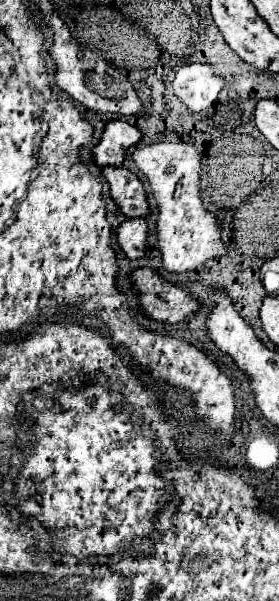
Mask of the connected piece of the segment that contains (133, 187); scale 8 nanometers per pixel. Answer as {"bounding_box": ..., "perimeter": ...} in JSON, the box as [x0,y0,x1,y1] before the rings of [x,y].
{"bounding_box":[102,168,148,218],"perimeter":[[[102,168],[104,178],[110,182],[110,192],[120,210],[128,218],[148,216],[148,198],[142,182],[126,168]]]}

